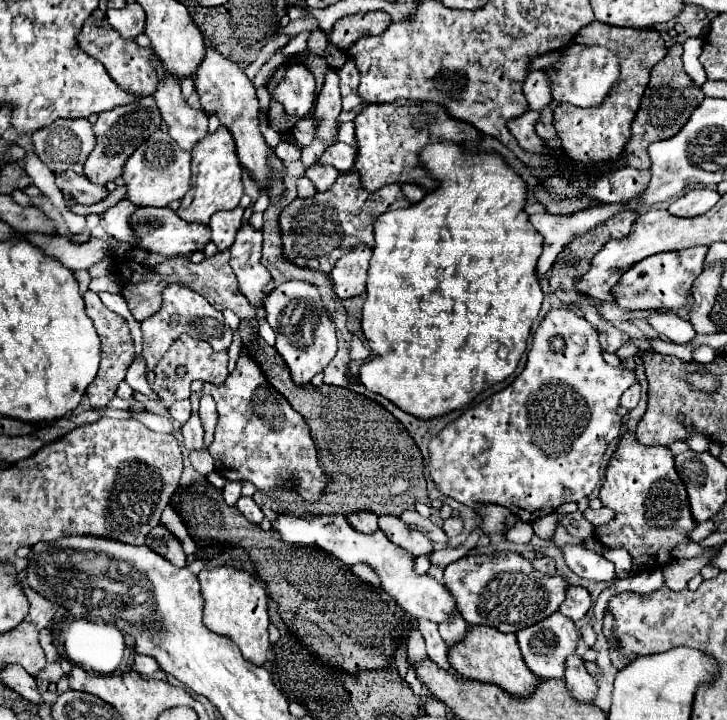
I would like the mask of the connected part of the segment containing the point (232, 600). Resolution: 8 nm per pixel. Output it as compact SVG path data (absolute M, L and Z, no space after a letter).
M229 566L215 568L215 570L201 570L199 574L201 592L205 598L205 610L203 610L203 622L209 630L223 634L231 638L245 660L257 666L267 664L267 654L271 648L267 626L269 626L269 614L267 614L267 588L257 576L251 576L243 570L235 570Z

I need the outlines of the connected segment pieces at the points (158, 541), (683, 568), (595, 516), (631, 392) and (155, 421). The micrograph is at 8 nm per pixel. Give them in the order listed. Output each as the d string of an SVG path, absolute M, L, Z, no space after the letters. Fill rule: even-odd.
M155 526L151 532L149 532L149 538L145 540L145 544L155 550L157 554L161 554L165 560L169 560L173 566L177 568L183 568L187 562L185 562L185 552L179 544L177 538L173 538L167 528L163 526Z
M701 554L689 560L673 560L671 564L663 566L663 578L665 578L665 586L669 586L671 590L683 590L687 586L687 582L699 574L703 570L703 566L707 566L711 562L711 554Z
M587 508L587 510L583 512L583 516L591 526L603 526L603 524L607 524L609 520L613 520L615 512L609 510L609 508L599 508L599 510Z
M635 382L631 388L625 390L625 394L621 396L621 406L627 408L627 410L633 410L639 402L639 384Z
M133 412L131 418L141 421L149 429L156 432L173 434L175 430L173 420L161 415L140 415L138 412Z

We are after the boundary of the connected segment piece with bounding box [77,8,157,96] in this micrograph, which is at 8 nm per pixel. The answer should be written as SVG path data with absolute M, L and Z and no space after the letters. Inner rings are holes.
M95 10L83 24L81 32L77 34L77 44L93 58L97 58L105 70L109 72L109 76L123 88L129 90L133 94L141 94L141 96L149 96L153 94L153 90L157 88L157 74L155 68L151 66L151 58L155 56L153 48L141 48L135 40L125 40L121 36L115 34L115 30L109 26L105 12L103 10Z

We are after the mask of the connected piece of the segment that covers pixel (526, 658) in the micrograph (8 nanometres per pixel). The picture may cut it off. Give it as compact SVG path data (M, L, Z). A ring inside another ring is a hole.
M555 612L549 618L517 632L517 644L519 644L525 666L533 674L537 674L539 678L545 678L545 680L547 678L563 678L565 656L575 652L577 642L579 642L579 630L575 628L575 624L569 618L565 618L559 612Z

